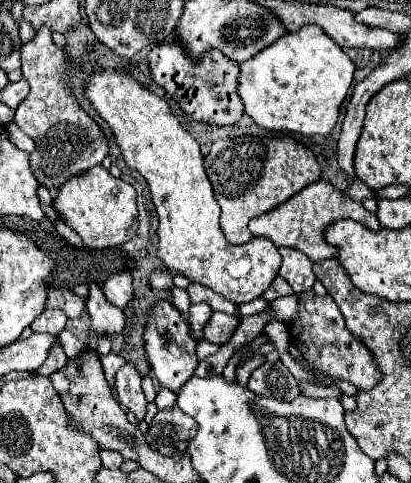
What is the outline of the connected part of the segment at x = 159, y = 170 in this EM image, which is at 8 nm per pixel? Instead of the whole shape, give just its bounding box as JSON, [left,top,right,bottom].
[85,71,281,303]

